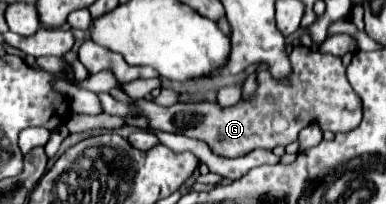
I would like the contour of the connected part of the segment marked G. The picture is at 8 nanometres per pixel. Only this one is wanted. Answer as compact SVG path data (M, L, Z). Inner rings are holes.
M306 46L292 48L292 86L282 86L268 76L268 72L258 72L258 92L250 102L240 100L232 108L220 108L214 102L184 104L176 102L168 108L154 104L148 98L130 98L124 90L112 88L110 96L134 108L134 118L148 118L148 126L162 132L184 134L198 140L204 140L212 152L226 158L246 156L256 148L276 148L288 146L298 138L298 132L308 120L318 120L322 130L346 132L360 124L362 120L362 100L350 86L346 78L346 66L340 56L314 52Z

